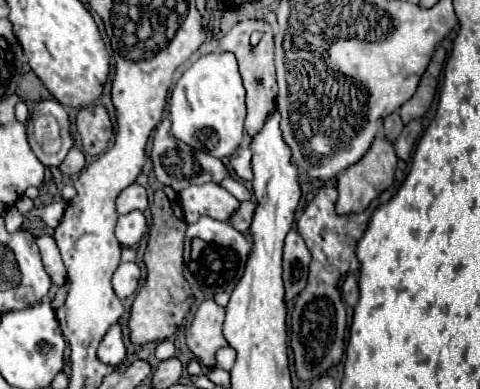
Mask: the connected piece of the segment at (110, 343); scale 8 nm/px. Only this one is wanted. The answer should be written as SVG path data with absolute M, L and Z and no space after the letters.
M115 323L103 337L99 349L97 349L97 357L103 361L103 363L109 363L109 365L119 365L127 355L127 347L123 343L123 331L121 331L121 325Z

